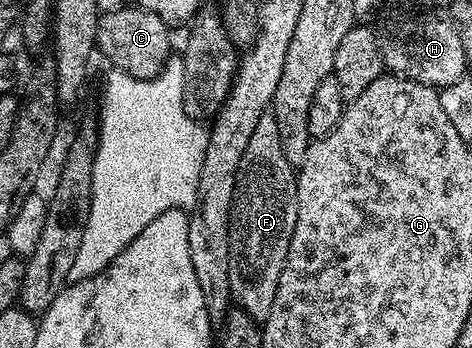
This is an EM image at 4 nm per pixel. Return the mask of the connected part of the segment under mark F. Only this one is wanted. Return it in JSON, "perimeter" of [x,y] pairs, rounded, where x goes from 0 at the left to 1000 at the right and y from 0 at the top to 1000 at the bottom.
{"perimeter":[[[578,319],[551,328],[542,374],[534,374],[534,399],[500,500],[500,534],[487,606],[487,658],[483,661],[483,810],[487,856],[502,882],[517,888],[534,917],[557,922],[576,891],[576,856],[585,856],[585,822],[593,822],[593,787],[610,741],[610,707],[619,695],[619,661],[627,661],[631,624],[631,509],[625,474],[610,466],[593,420],[593,374],[585,374],[585,339]]]}

